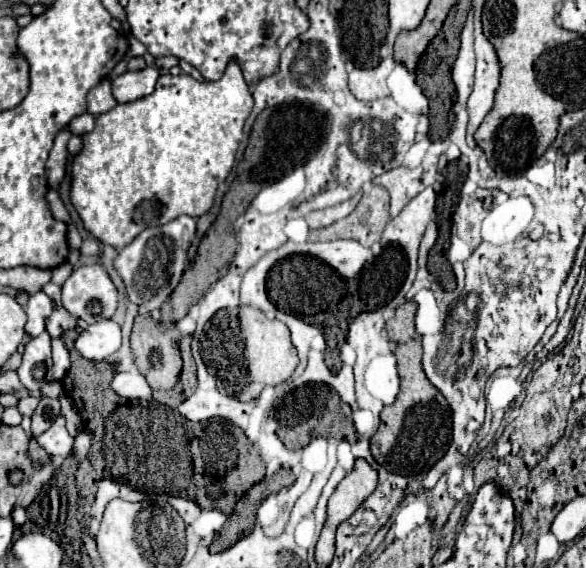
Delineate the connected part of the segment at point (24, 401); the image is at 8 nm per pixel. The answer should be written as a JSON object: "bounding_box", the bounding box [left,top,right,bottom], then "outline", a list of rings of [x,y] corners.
{"bounding_box":[16,395,38,417],"outline":[[[28,395],[28,397],[22,397],[20,401],[18,401],[18,405],[16,405],[16,409],[22,413],[22,415],[26,415],[26,417],[30,417],[32,413],[34,413],[34,409],[36,409],[36,405],[38,405],[38,397],[34,397],[34,395]]]}

